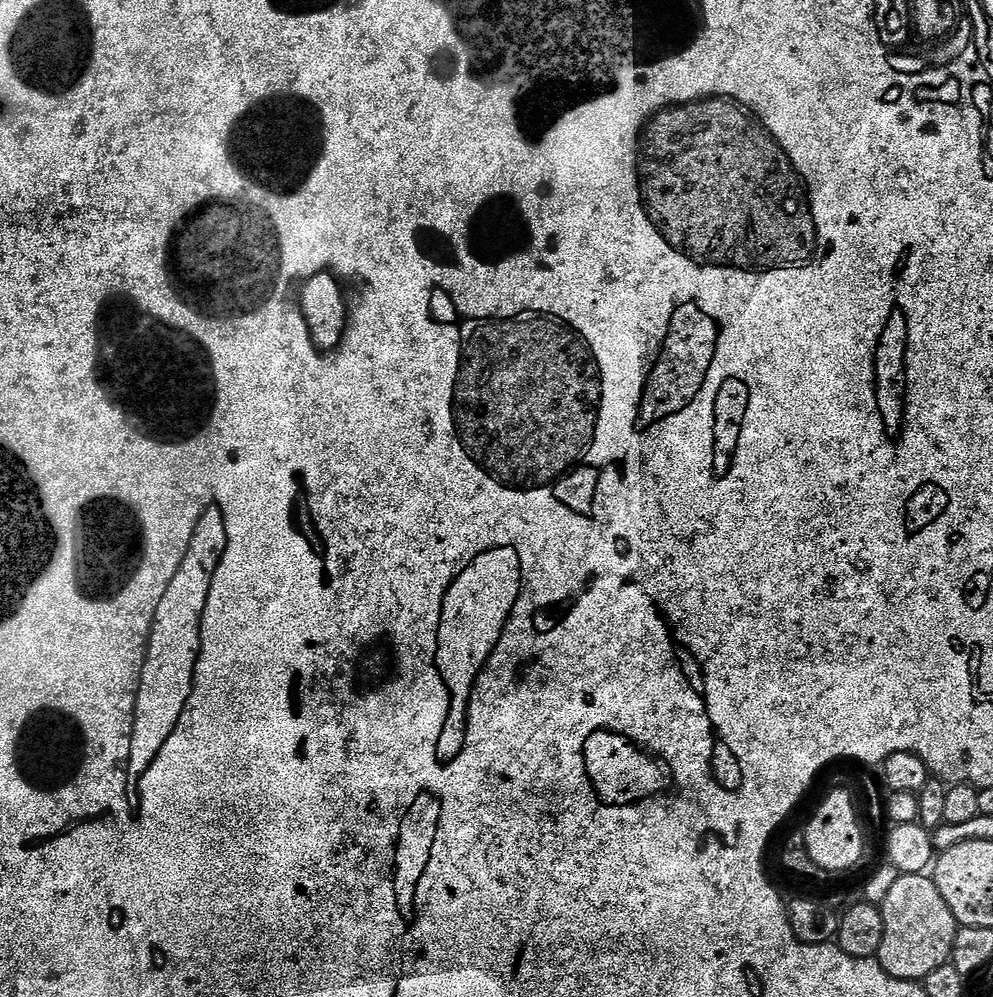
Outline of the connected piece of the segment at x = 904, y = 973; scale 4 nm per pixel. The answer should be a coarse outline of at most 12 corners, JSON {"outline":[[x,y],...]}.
{"outline":[[901,874],[882,905],[880,965],[923,981],[958,925],[931,875]]}

